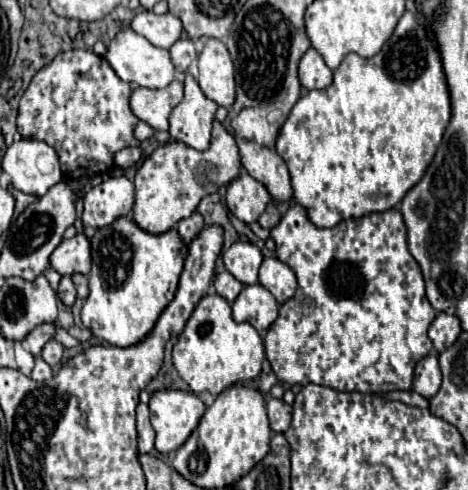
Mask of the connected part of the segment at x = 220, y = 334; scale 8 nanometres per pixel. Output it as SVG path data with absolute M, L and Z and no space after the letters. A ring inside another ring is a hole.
M216 292L206 294L198 302L172 350L172 362L194 394L210 392L218 396L234 382L248 382L260 374L262 360L264 344L256 328L248 322L234 322L228 300Z

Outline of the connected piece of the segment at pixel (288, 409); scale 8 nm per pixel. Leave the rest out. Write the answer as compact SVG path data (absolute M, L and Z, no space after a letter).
M268 400L268 418L270 418L270 428L274 432L284 434L292 422L292 406L286 404L284 400Z

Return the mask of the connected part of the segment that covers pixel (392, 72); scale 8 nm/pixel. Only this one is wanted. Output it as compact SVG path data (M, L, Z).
M404 12L394 34L390 36L390 40L384 44L382 52L372 56L372 58L360 58L358 54L348 54L342 64L334 70L334 82L332 86L328 86L326 90L310 90L308 94L304 94L292 108L288 120L284 122L280 136L276 140L276 150L278 154L284 158L284 162L288 164L290 170L290 178L292 178L292 190L294 190L294 198L298 204L302 204L304 208L308 208L308 216L310 220L320 226L320 228L332 228L338 222L346 220L346 218L360 218L364 214L370 212L384 212L394 208L404 194L424 176L424 170L428 168L428 164L432 162L436 148L444 136L444 130L450 122L450 114L452 114L452 104L450 104L450 94L448 94L448 84L444 78L444 68L442 68L442 56L438 50L438 42L434 38L428 36L430 30L426 26L420 26L416 20L414 12Z

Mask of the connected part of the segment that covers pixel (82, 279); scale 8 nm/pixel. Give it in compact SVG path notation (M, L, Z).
M72 274L72 282L78 290L78 298L86 298L88 296L88 278L84 274Z

